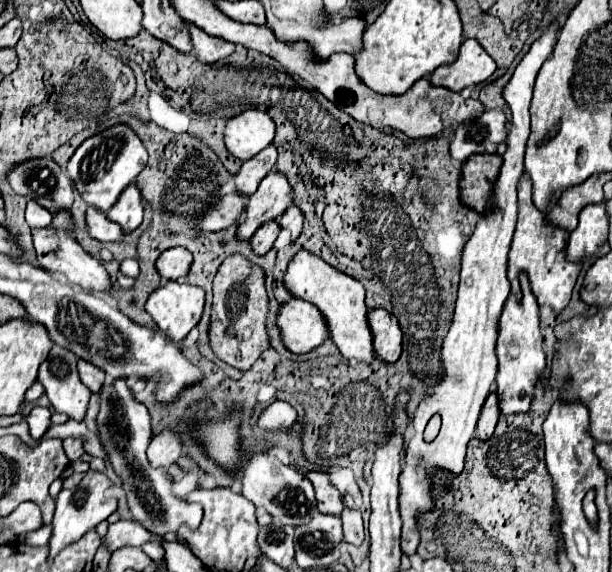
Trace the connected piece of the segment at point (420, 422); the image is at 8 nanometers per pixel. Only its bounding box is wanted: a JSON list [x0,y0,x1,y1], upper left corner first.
[399,21,559,555]

